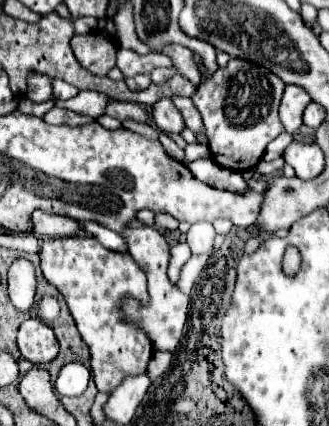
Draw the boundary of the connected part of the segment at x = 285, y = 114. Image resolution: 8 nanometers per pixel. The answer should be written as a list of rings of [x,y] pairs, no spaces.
[[[286,84],[284,96],[280,102],[280,120],[286,128],[286,132],[296,132],[302,126],[302,114],[310,102],[312,102],[312,98],[304,88]]]

